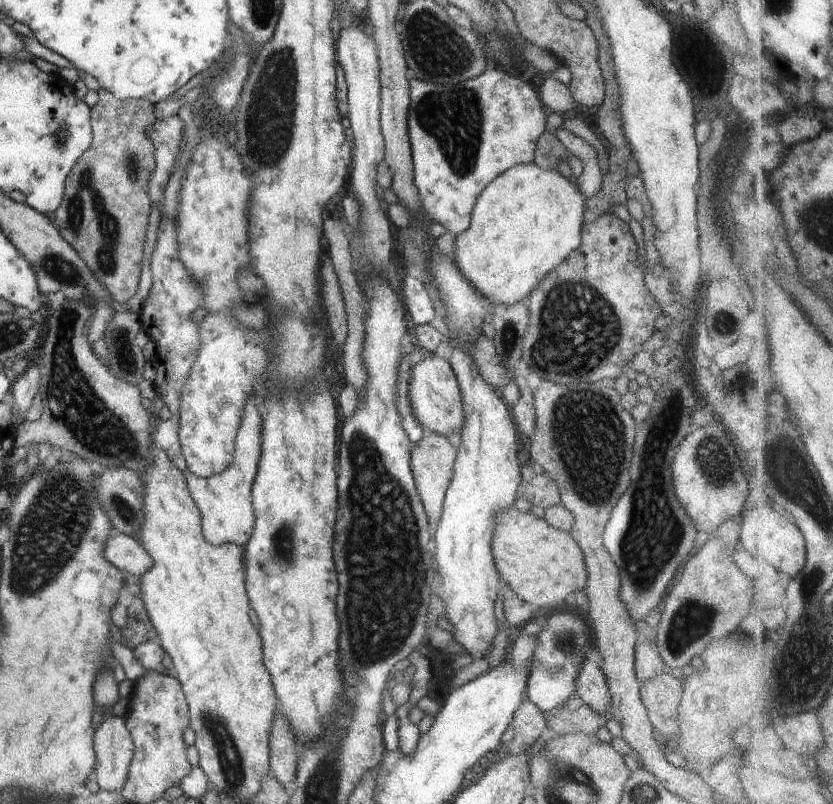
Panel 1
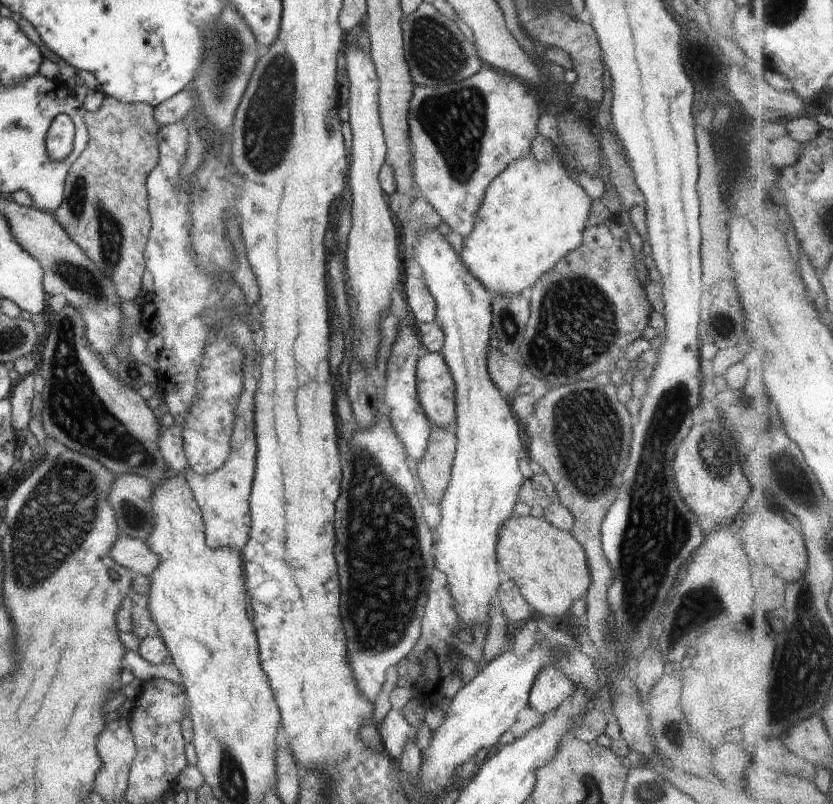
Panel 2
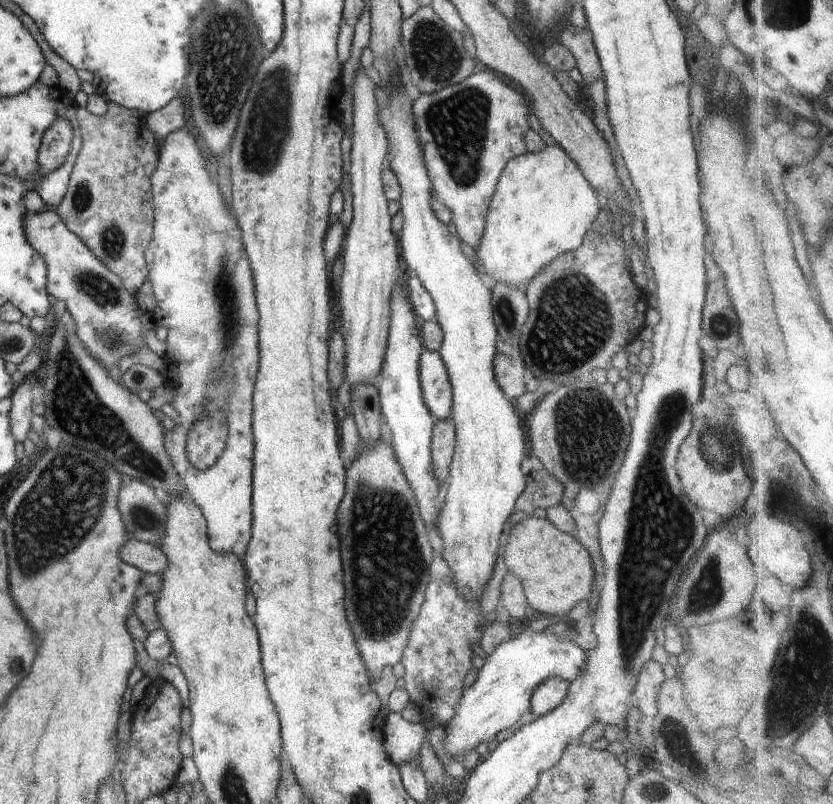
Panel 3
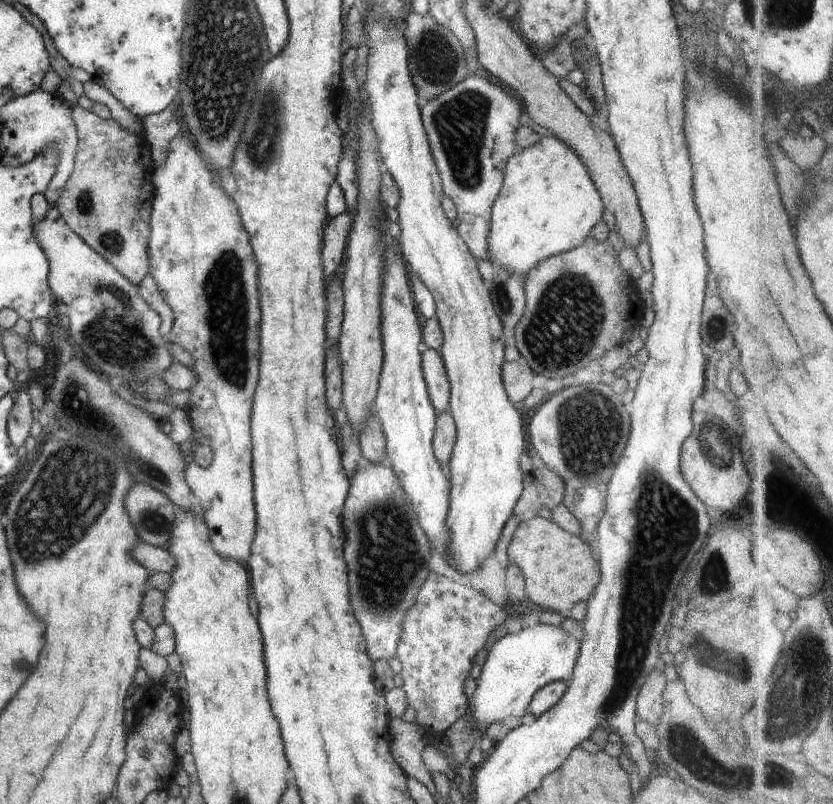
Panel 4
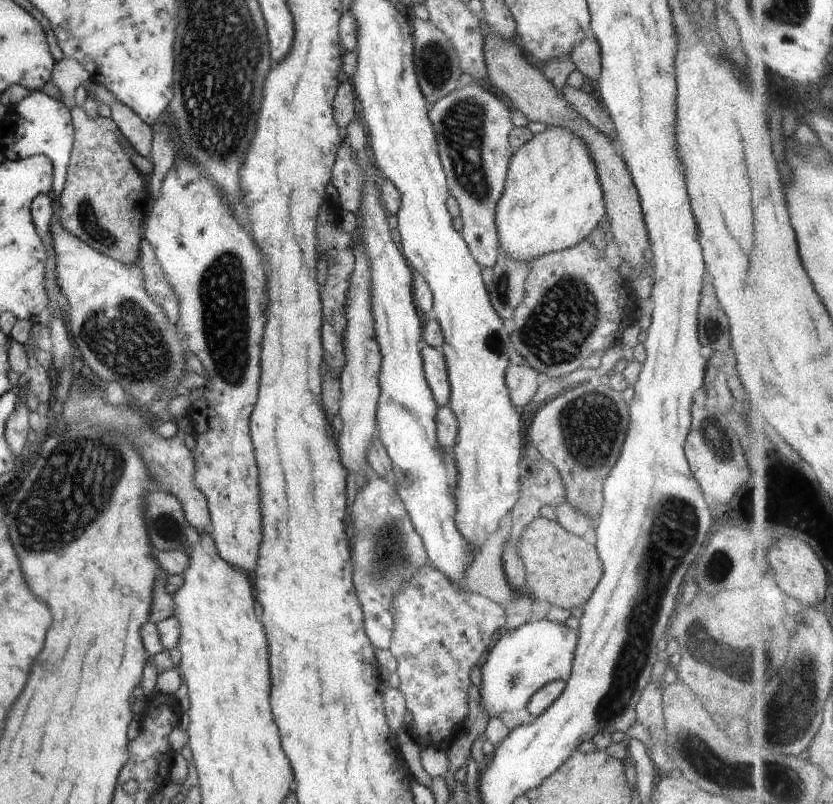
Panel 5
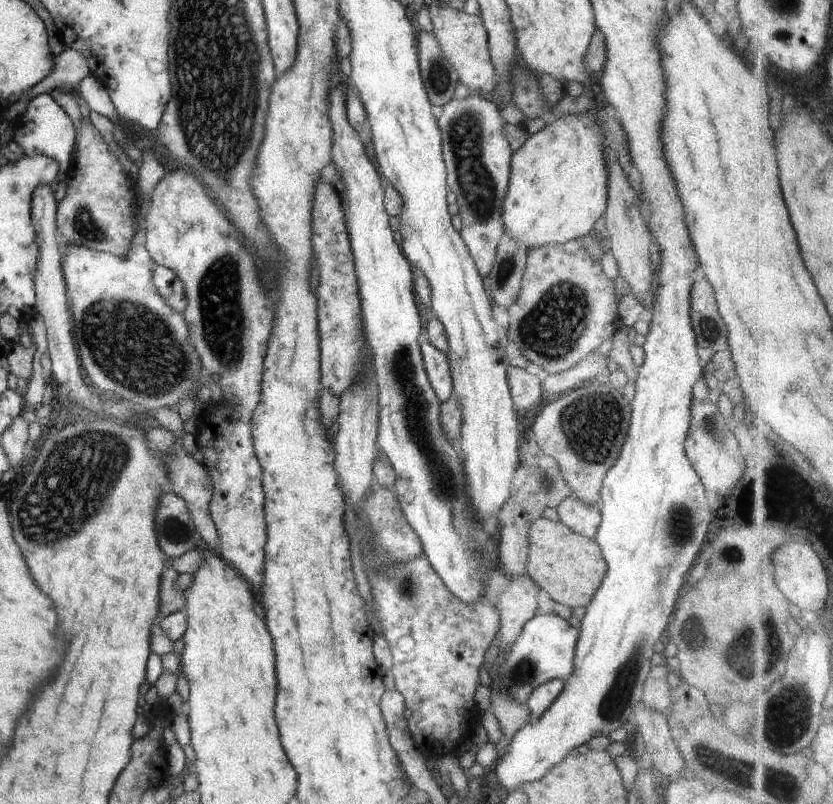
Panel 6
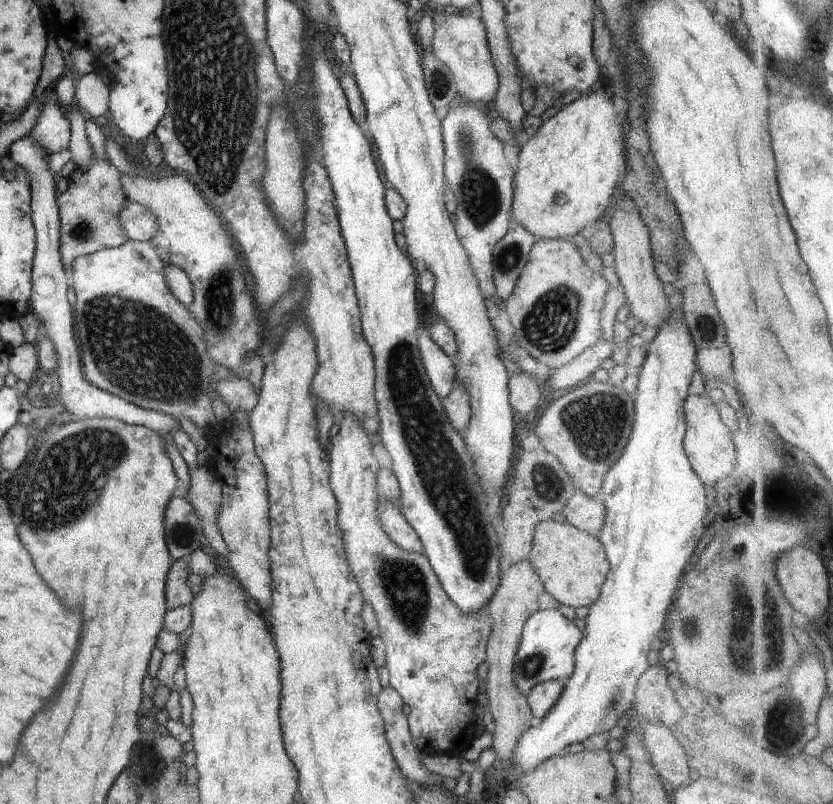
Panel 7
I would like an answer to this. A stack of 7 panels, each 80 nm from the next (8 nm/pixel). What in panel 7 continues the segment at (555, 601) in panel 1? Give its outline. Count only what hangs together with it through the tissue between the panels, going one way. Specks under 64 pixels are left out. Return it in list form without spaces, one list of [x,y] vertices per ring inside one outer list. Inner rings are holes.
[[[553,519],[540,522],[534,530],[530,555],[530,566],[540,576],[545,592],[562,605],[572,608],[592,607],[600,598],[602,586],[610,571],[604,546],[597,537],[591,536],[572,524]]]

